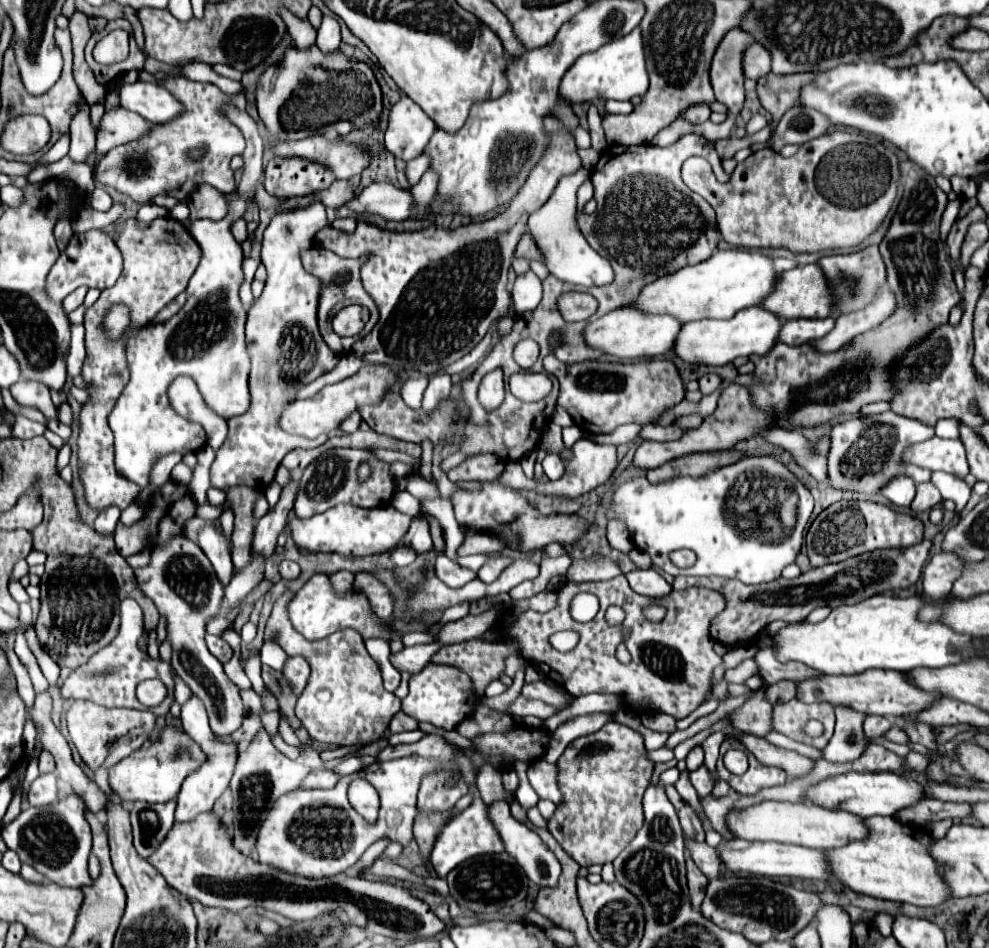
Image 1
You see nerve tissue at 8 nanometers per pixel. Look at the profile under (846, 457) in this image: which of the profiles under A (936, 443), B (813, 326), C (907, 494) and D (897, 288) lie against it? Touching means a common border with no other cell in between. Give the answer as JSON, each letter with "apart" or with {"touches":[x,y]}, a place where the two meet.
{"A":{"touches":[917,464]},"B":"apart","C":{"touches":[897,478]},"D":{"touches":[853,415]}}

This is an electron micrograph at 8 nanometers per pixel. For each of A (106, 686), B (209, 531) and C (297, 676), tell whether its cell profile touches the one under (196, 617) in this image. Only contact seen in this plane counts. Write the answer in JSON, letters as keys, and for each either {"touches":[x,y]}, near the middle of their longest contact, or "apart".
{"A":{"touches":[172,668]},"B":{"touches":[210,562]},"C":"apart"}

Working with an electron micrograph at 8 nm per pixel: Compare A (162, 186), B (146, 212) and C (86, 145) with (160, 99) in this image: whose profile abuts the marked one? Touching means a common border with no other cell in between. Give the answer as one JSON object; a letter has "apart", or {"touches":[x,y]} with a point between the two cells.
{"A":{"touches":[178,101]},"B":"apart","C":"apart"}

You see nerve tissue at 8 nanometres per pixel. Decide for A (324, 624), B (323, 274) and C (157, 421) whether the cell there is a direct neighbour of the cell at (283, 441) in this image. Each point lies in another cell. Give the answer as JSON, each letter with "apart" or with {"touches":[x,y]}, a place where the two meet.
{"A":"apart","B":{"touches":[317,300]},"C":{"touches":[249,371]}}

